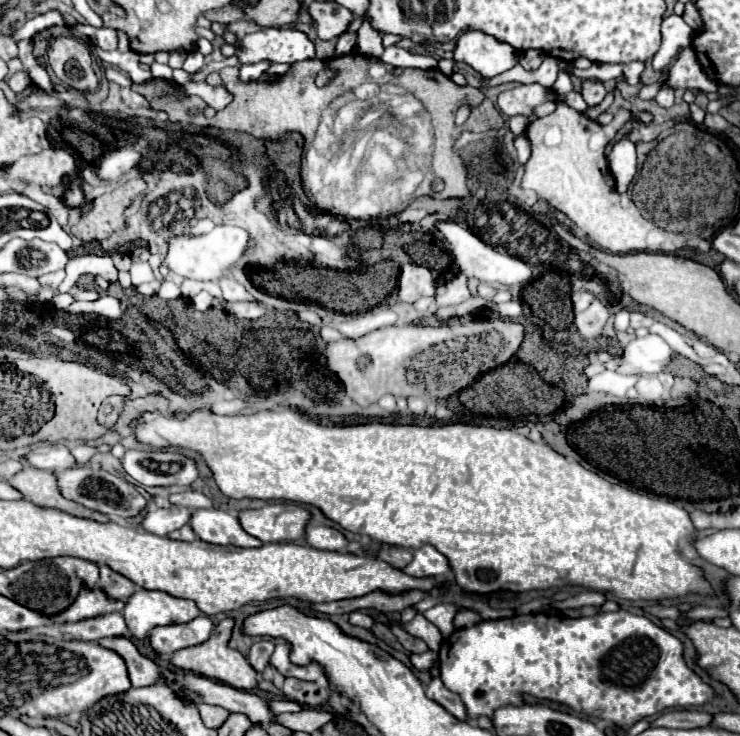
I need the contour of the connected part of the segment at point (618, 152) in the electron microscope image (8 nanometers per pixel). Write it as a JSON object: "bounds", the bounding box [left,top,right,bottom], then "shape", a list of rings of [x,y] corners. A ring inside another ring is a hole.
{"bounds":[608,138,636,194],"shape":[[[620,138],[614,142],[608,154],[608,166],[616,176],[616,188],[620,194],[626,194],[630,188],[630,180],[636,176],[636,144],[630,138]]]}

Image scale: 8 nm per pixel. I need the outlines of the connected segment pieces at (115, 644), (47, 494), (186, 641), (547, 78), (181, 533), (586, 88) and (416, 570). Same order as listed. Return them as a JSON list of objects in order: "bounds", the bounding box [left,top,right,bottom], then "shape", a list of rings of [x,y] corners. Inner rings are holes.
[{"bounds":[98,638,164,688],"shape":[[[102,638],[102,642],[98,642],[98,644],[108,648],[108,650],[114,650],[116,654],[122,656],[122,660],[126,662],[126,668],[128,668],[130,682],[136,688],[154,684],[160,678],[160,674],[164,672],[150,658],[142,656],[128,638]]]},{"bounds":[8,466,96,518],"shape":[[[26,466],[18,474],[14,474],[8,482],[26,500],[30,500],[32,504],[36,504],[40,508],[56,508],[56,510],[62,510],[62,512],[78,516],[78,518],[96,518],[96,512],[92,512],[92,510],[88,510],[72,500],[66,500],[58,492],[56,476],[48,470],[38,470],[38,468]]]},{"bounds":[150,614,214,654],"shape":[[[200,614],[198,618],[194,618],[186,624],[156,626],[150,632],[150,642],[158,654],[172,654],[174,650],[206,642],[210,638],[212,628],[214,628],[212,620],[204,614]]]},{"bounds":[534,56,560,88],"shape":[[[546,56],[544,62],[540,64],[540,68],[534,72],[534,74],[536,74],[536,82],[542,84],[542,86],[546,86],[546,88],[550,88],[550,86],[554,84],[558,72],[560,72],[558,60],[554,60],[552,56]]]},{"bounds":[168,526,196,542],"shape":[[[182,526],[182,528],[174,530],[174,532],[170,532],[170,534],[168,534],[168,538],[172,538],[172,540],[184,540],[184,542],[192,542],[192,540],[196,540],[196,534],[194,534],[194,530],[192,530],[190,526]]]},{"bounds":[582,80,606,106],"shape":[[[586,80],[586,82],[582,84],[582,96],[584,96],[584,100],[586,100],[588,106],[594,106],[594,104],[598,104],[598,102],[606,96],[606,90],[604,90],[602,82]]]},{"bounds":[404,544,450,578],"shape":[[[424,544],[418,550],[414,550],[412,556],[414,556],[412,562],[404,568],[408,576],[424,578],[424,576],[444,576],[450,572],[448,560],[430,544]]]}]

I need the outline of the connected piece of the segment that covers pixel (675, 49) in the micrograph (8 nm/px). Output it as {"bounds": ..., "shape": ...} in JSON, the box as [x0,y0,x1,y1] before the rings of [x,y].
{"bounds":[652,14,690,70],"shape":[[[670,14],[662,20],[662,46],[656,52],[652,66],[654,70],[664,70],[672,64],[674,56],[684,48],[690,46],[690,26],[682,20],[682,16]]]}

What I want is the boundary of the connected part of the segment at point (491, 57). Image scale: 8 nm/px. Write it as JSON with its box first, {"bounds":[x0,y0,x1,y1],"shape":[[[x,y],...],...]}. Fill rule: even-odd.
{"bounds":[454,32,518,76],"shape":[[[462,32],[454,50],[454,60],[470,64],[480,76],[496,76],[518,62],[518,52],[484,32]]]}

